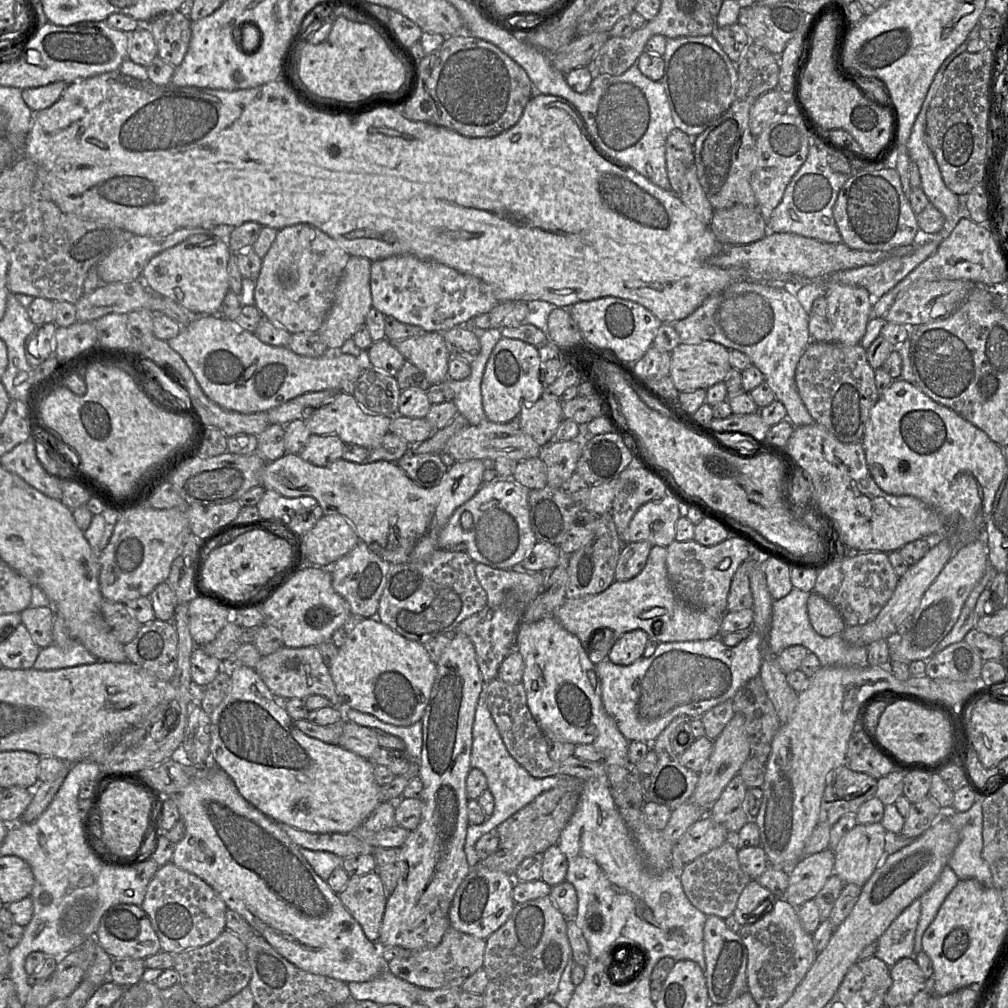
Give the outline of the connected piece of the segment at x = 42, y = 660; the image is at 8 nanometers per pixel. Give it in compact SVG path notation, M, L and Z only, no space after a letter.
M72 640L68 646L54 644L40 650L33 665L37 670L57 670L84 664L93 664L98 658L89 652L79 641Z

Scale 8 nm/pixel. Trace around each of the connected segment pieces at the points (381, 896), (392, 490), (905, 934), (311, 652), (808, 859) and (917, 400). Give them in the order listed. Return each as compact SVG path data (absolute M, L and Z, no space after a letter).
M373 871L361 876L349 877L346 886L338 896L350 915L360 924L368 940L377 943L388 898L377 872Z
M285 454L283 457L273 461L267 462L262 470L262 483L261 485L266 490L274 490L281 495L287 498L295 498L308 496L313 497L317 500L318 504L321 506L324 515L331 514L339 514L342 515L345 519L347 519L352 527L354 528L359 540L366 543L378 543L382 547L381 558L390 564L403 564L407 562L422 562L429 558L429 556L439 548L439 535L443 528L447 525L450 517L454 513L454 511L460 507L462 504L470 500L476 492L479 490L481 485L483 484L483 473L485 471L483 460L480 459L471 459L465 461L456 461L451 467L449 467L447 473L444 475L441 482L431 488L424 488L416 484L413 480L411 480L406 473L399 467L396 462L389 462L385 460L379 460L376 462L365 462L365 463L354 463L351 461L347 461L343 458L331 463L325 467L318 467L313 465L305 460L303 460L299 454Z
M916 899L877 940L875 956L890 968L902 958L915 958L914 939L921 915L921 901Z
M283 646L276 652L263 656L254 669L279 700L305 699L310 695L320 695L327 698L331 706L344 710L344 702L338 695L328 666L316 646L300 648Z
M826 849L802 857L788 868L789 885L781 898L799 907L816 897L828 878L834 873L834 851Z
M894 379L871 408L861 443L869 472L877 486L890 495L914 496L942 515L945 539L973 535L965 545L984 534L1007 460L1003 455L1004 447L994 443L982 430L936 403L914 385Z

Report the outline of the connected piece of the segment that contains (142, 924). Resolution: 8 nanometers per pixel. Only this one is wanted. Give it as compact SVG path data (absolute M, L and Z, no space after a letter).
M117 904L102 916L96 937L103 949L113 959L142 958L161 951L160 942L146 912L134 904Z

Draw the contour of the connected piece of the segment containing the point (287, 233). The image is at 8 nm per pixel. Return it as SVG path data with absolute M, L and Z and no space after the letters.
M310 224L278 230L255 281L255 306L274 325L291 334L317 332L331 309L335 289L349 260L338 243Z

